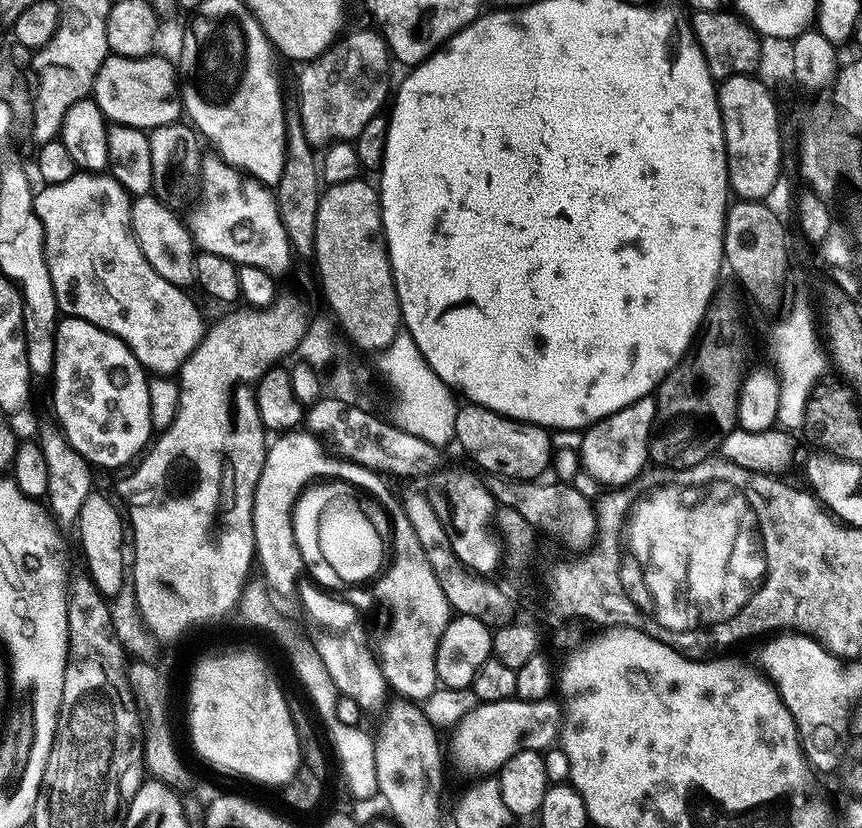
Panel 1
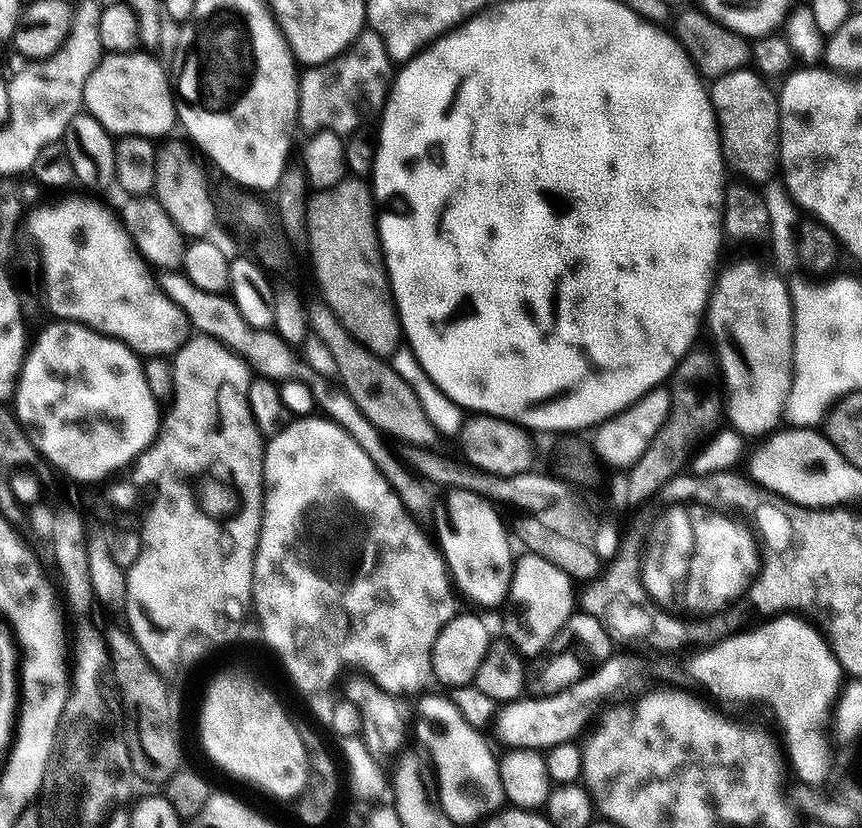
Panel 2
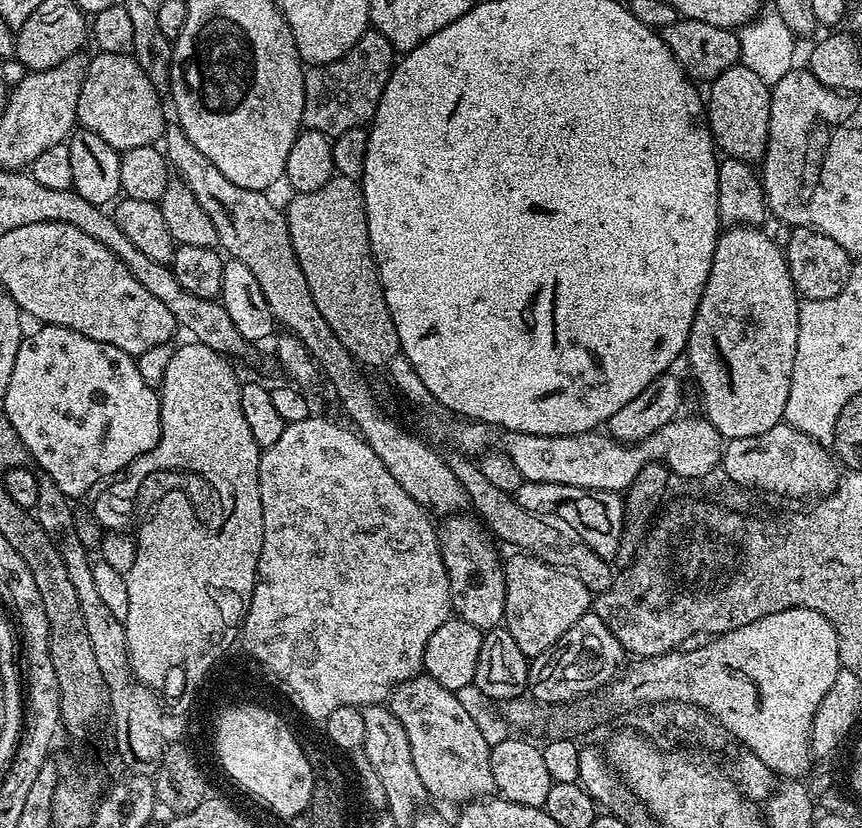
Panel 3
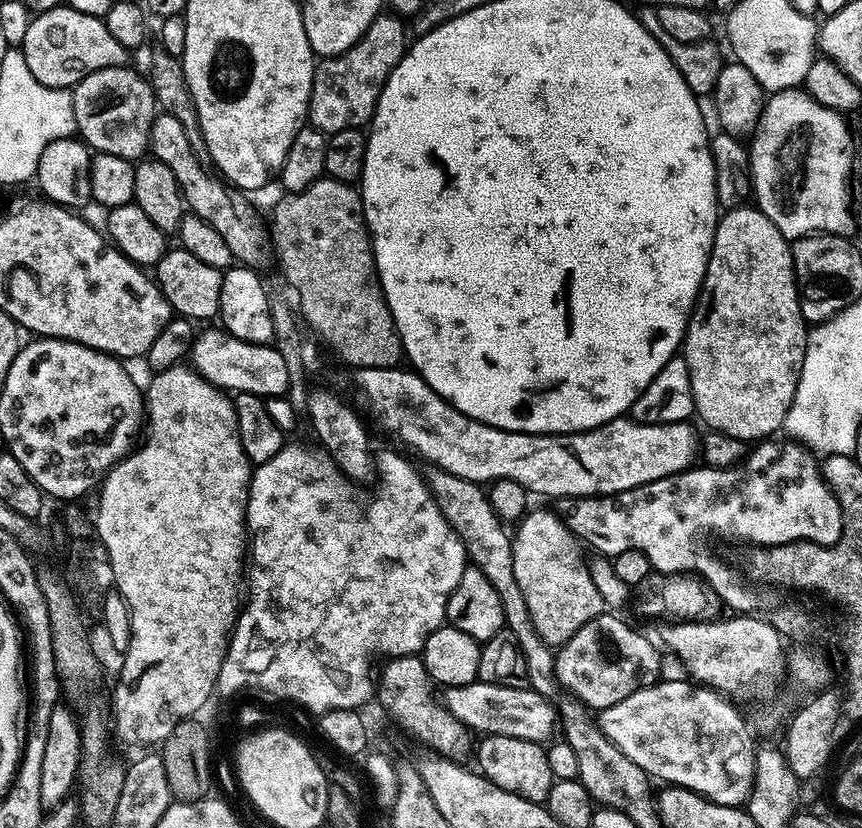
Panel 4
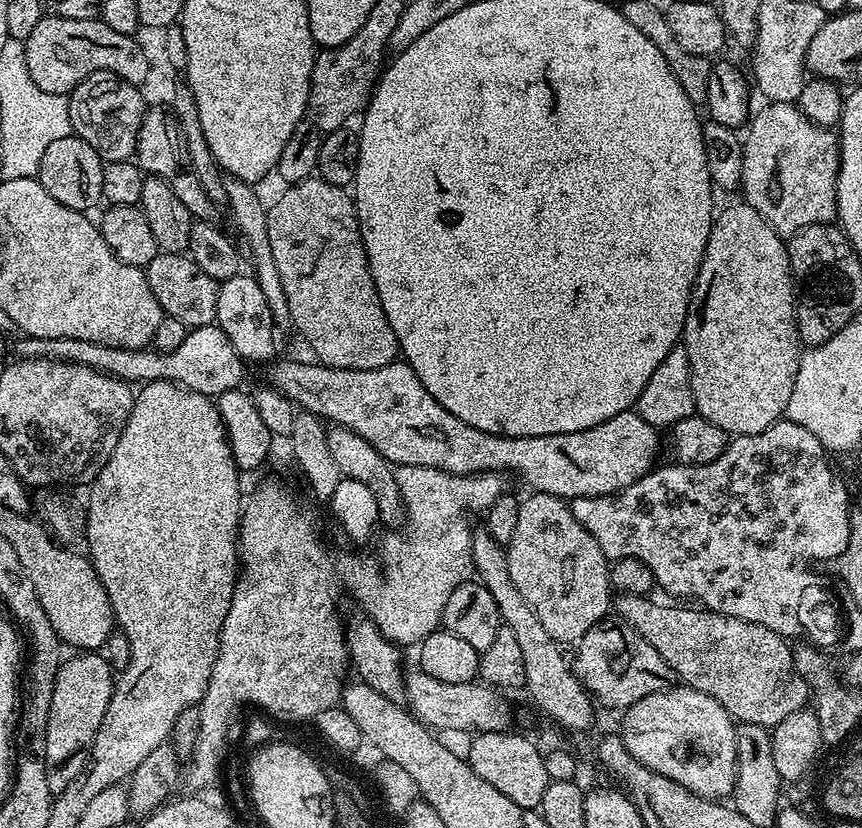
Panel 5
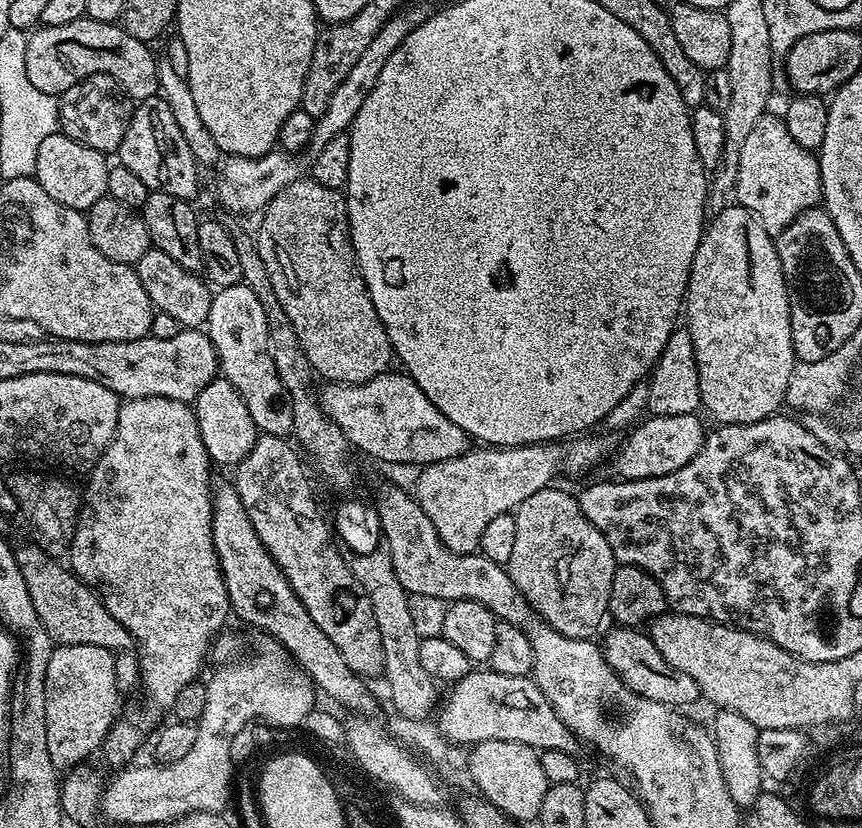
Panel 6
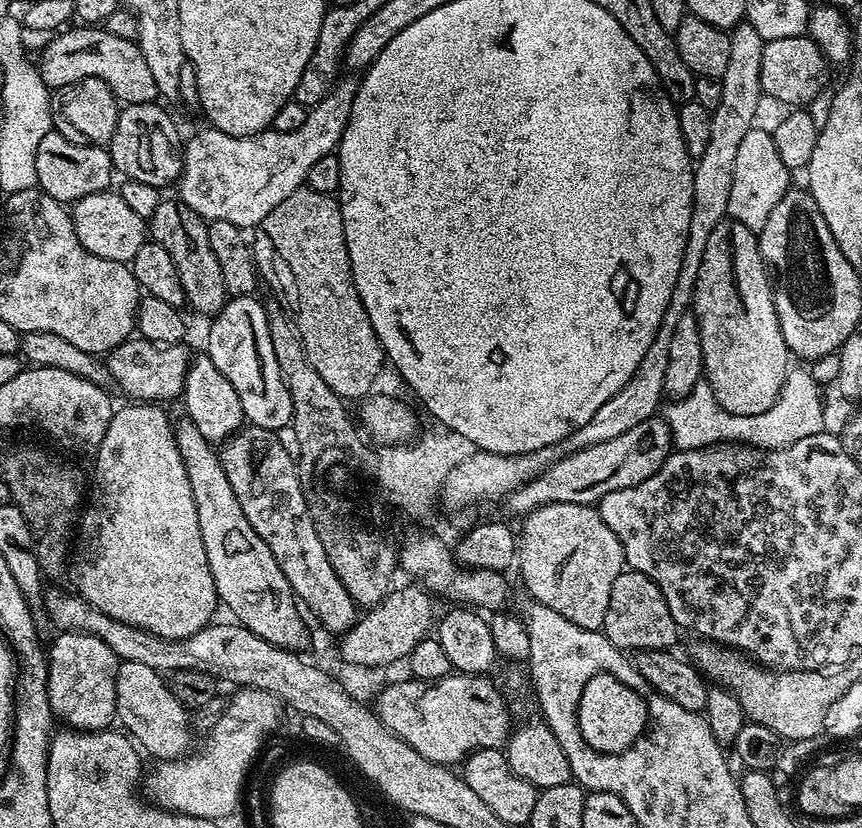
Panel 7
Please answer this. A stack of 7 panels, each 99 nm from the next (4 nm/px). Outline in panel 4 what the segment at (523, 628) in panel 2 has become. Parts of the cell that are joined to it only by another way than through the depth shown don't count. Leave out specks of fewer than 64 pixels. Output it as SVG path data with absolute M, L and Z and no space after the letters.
M540 508L537 512L529 511L515 528L514 578L518 578L518 590L522 590L522 598L526 600L532 629L549 646L565 644L582 626L605 611L602 594L598 594L588 564L576 549L576 537L561 517L559 520L554 513Z

